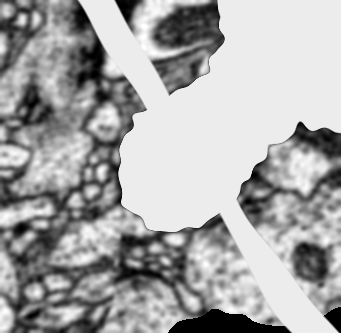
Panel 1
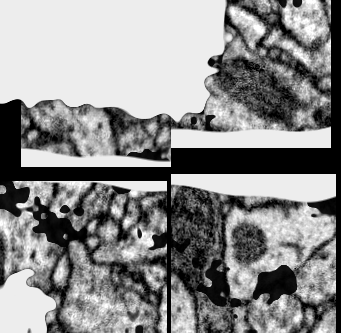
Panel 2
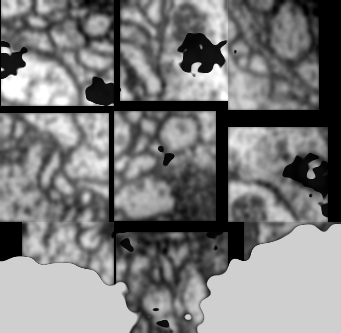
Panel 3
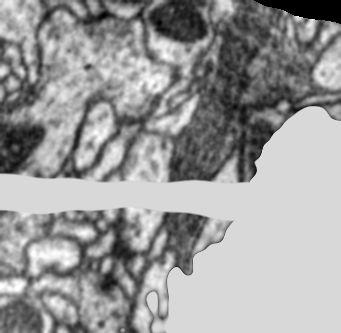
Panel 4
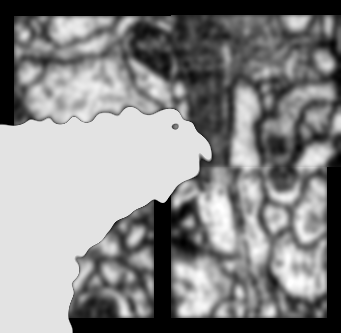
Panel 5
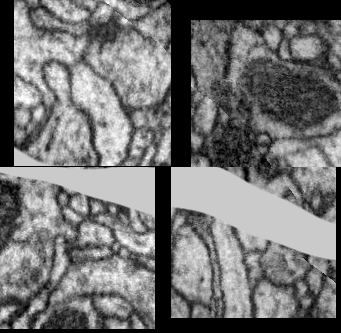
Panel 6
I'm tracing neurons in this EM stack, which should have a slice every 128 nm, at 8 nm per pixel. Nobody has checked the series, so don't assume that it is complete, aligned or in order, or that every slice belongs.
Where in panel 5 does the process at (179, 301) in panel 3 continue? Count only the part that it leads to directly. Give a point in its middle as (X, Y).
(214, 209)

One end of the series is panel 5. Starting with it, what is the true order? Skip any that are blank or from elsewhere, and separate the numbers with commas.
5, 4, 6, 2, 3, 1

